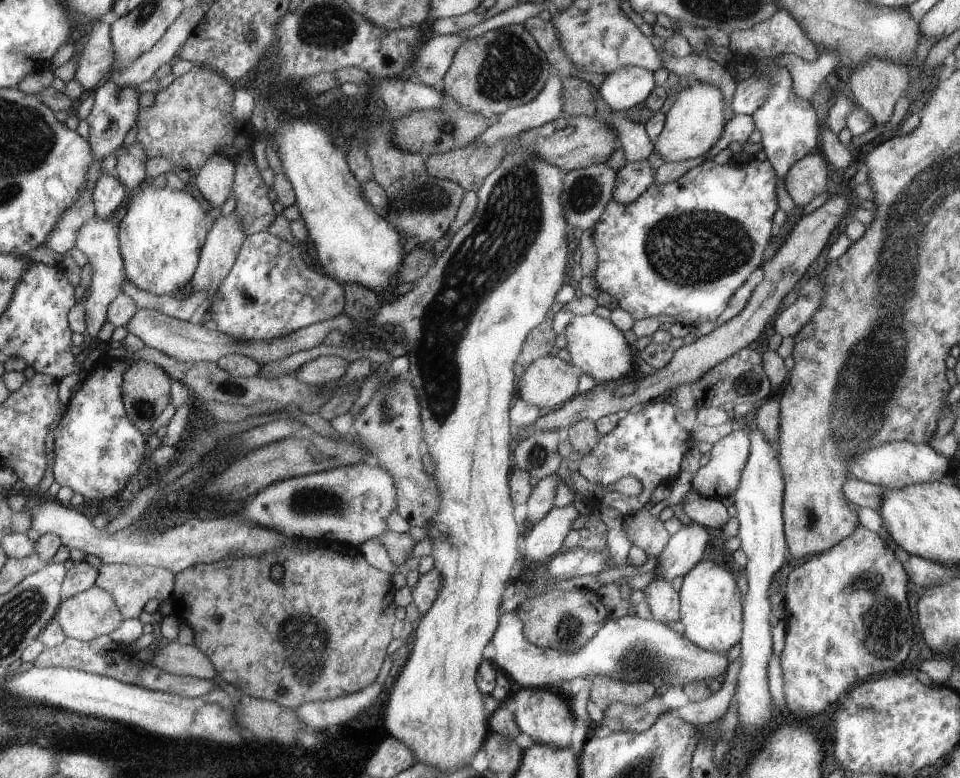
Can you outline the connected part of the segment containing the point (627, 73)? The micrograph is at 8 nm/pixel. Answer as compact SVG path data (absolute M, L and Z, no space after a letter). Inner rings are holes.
M622 67L606 76L599 92L607 106L618 112L642 105L654 86L653 72L640 67Z

